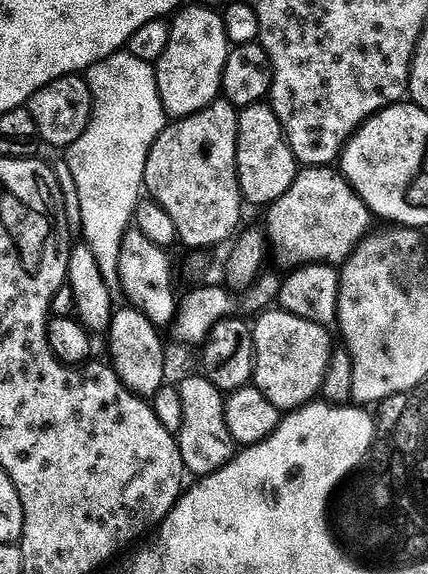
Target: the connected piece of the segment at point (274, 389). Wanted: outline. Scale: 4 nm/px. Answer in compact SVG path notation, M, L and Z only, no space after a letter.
M272 307L255 318L252 325L252 342L256 348L256 371L254 387L274 403L274 407L281 411L301 409L304 405L311 405L321 396L326 367L330 363L330 355L334 342L327 328L318 323L310 323L306 319L298 319L298 315L290 315L279 307Z

